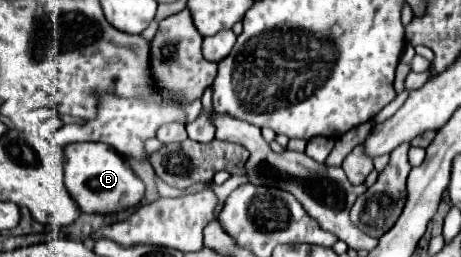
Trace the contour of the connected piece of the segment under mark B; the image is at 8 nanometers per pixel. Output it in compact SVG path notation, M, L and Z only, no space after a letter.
M72 143L64 149L64 181L66 189L70 191L72 199L78 203L78 207L84 213L98 213L98 215L112 215L122 213L134 205L138 205L144 197L144 181L132 171L128 161L118 155L112 147L106 147L104 143Z

